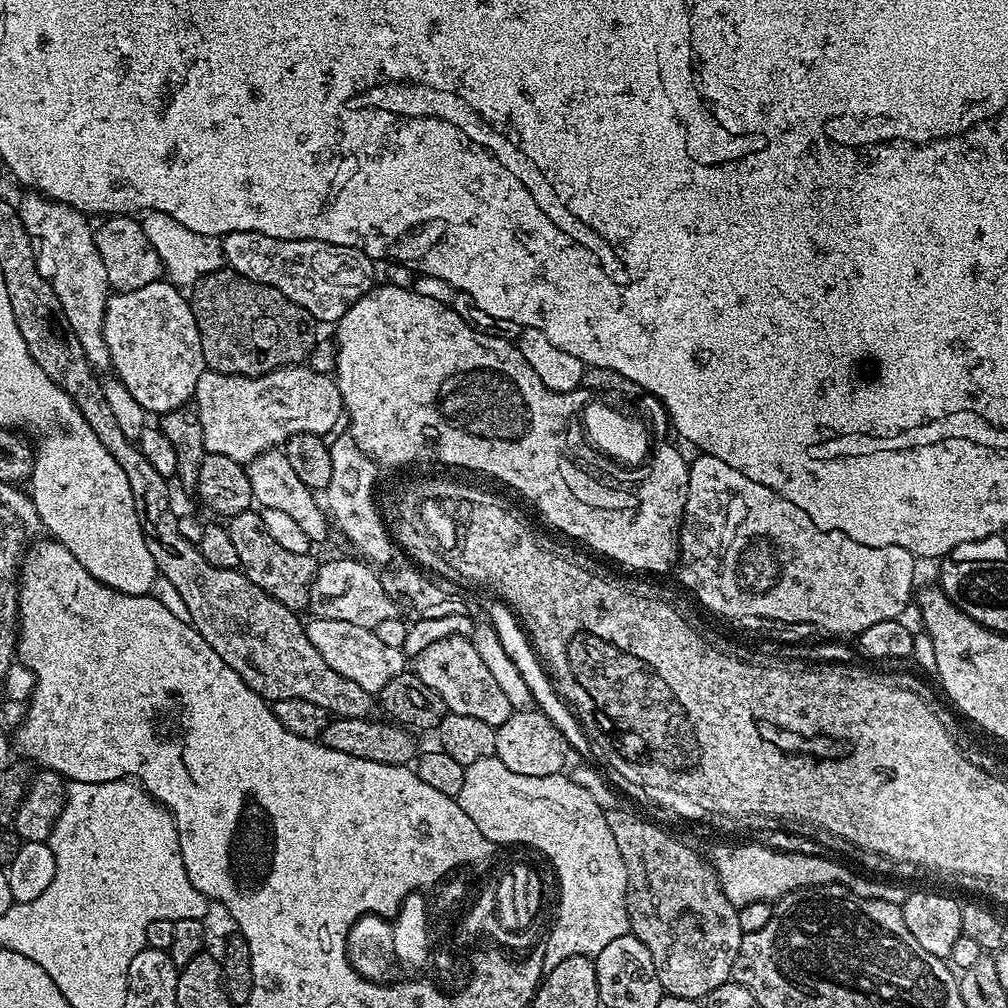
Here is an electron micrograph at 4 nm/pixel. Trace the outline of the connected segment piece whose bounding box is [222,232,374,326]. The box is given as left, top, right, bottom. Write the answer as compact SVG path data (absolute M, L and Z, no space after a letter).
M231 232L229 236L223 237L222 244L222 255L231 271L286 294L286 298L302 306L302 310L306 310L313 321L320 323L321 320L329 326L340 321L350 306L354 306L354 302L358 302L374 287L374 270L370 266L370 258L366 258L366 254L356 248L334 246L317 240L279 240L257 232Z

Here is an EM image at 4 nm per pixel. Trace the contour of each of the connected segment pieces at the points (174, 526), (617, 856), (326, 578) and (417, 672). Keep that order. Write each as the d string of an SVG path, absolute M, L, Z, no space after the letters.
M152 508L152 512L153 521L145 528L145 536L157 573L169 579L178 590L190 610L191 625L206 638L206 646L210 646L250 690L269 702L312 702L332 718L365 719L373 715L373 693L362 690L362 686L326 666L322 654L318 654L310 642L305 621L300 621L297 613L254 586L243 572L210 566L210 562L202 558L199 547L182 534L174 508Z
M492 755L490 757L484 757L480 761L474 762L473 765L465 767L464 777L462 778L462 790L460 791L458 799L462 810L466 810L466 814L470 814L474 826L478 826L478 830L486 839L492 841L493 844L499 844L501 846L527 846L529 849L535 850L539 855L545 857L549 865L554 869L558 881L558 911L554 916L556 925L553 926L552 933L548 936L548 944L545 943L543 945L545 969L551 970L554 967L558 967L559 964L576 957L596 958L601 953L607 951L613 943L629 935L630 873L620 853L620 844L614 840L614 834L608 825L605 809L600 809L601 801L597 797L590 795L586 790L582 790L582 786L578 786L571 778L564 774L558 776L543 776L542 778L514 774L514 770L506 770L504 763L497 756Z
M351 559L332 560L317 567L311 586L309 609L317 619L351 622L374 630L382 622L398 616L398 604L384 590L379 575L373 573L365 561Z
M451 636L442 642L434 642L422 654L414 657L414 675L434 694L442 698L445 709L454 715L465 715L486 722L494 729L507 723L513 713L509 699L495 682L490 670L486 668L471 639L463 636Z

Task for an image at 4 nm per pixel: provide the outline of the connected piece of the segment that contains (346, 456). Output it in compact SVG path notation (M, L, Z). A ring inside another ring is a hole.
M344 434L344 436L338 437L336 441L331 441L329 454L331 477L326 489L326 496L328 496L326 506L330 511L335 527L337 524L341 534L356 547L357 553L355 552L355 555L357 557L369 561L374 560L380 564L379 566L389 565L393 559L391 556L394 543L385 527L381 513L378 511L377 493L372 493L376 488L376 471L378 471L376 462L361 450L351 434Z

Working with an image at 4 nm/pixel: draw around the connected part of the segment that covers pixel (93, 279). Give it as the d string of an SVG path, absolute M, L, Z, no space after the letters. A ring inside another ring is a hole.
M24 194L18 203L18 213L26 234L34 246L38 274L46 278L54 290L60 308L64 311L70 330L82 342L82 350L93 369L112 368L110 350L104 337L104 311L108 305L110 289L106 278L106 266L98 254L94 239L94 228L89 217L57 200L50 200L39 194Z

